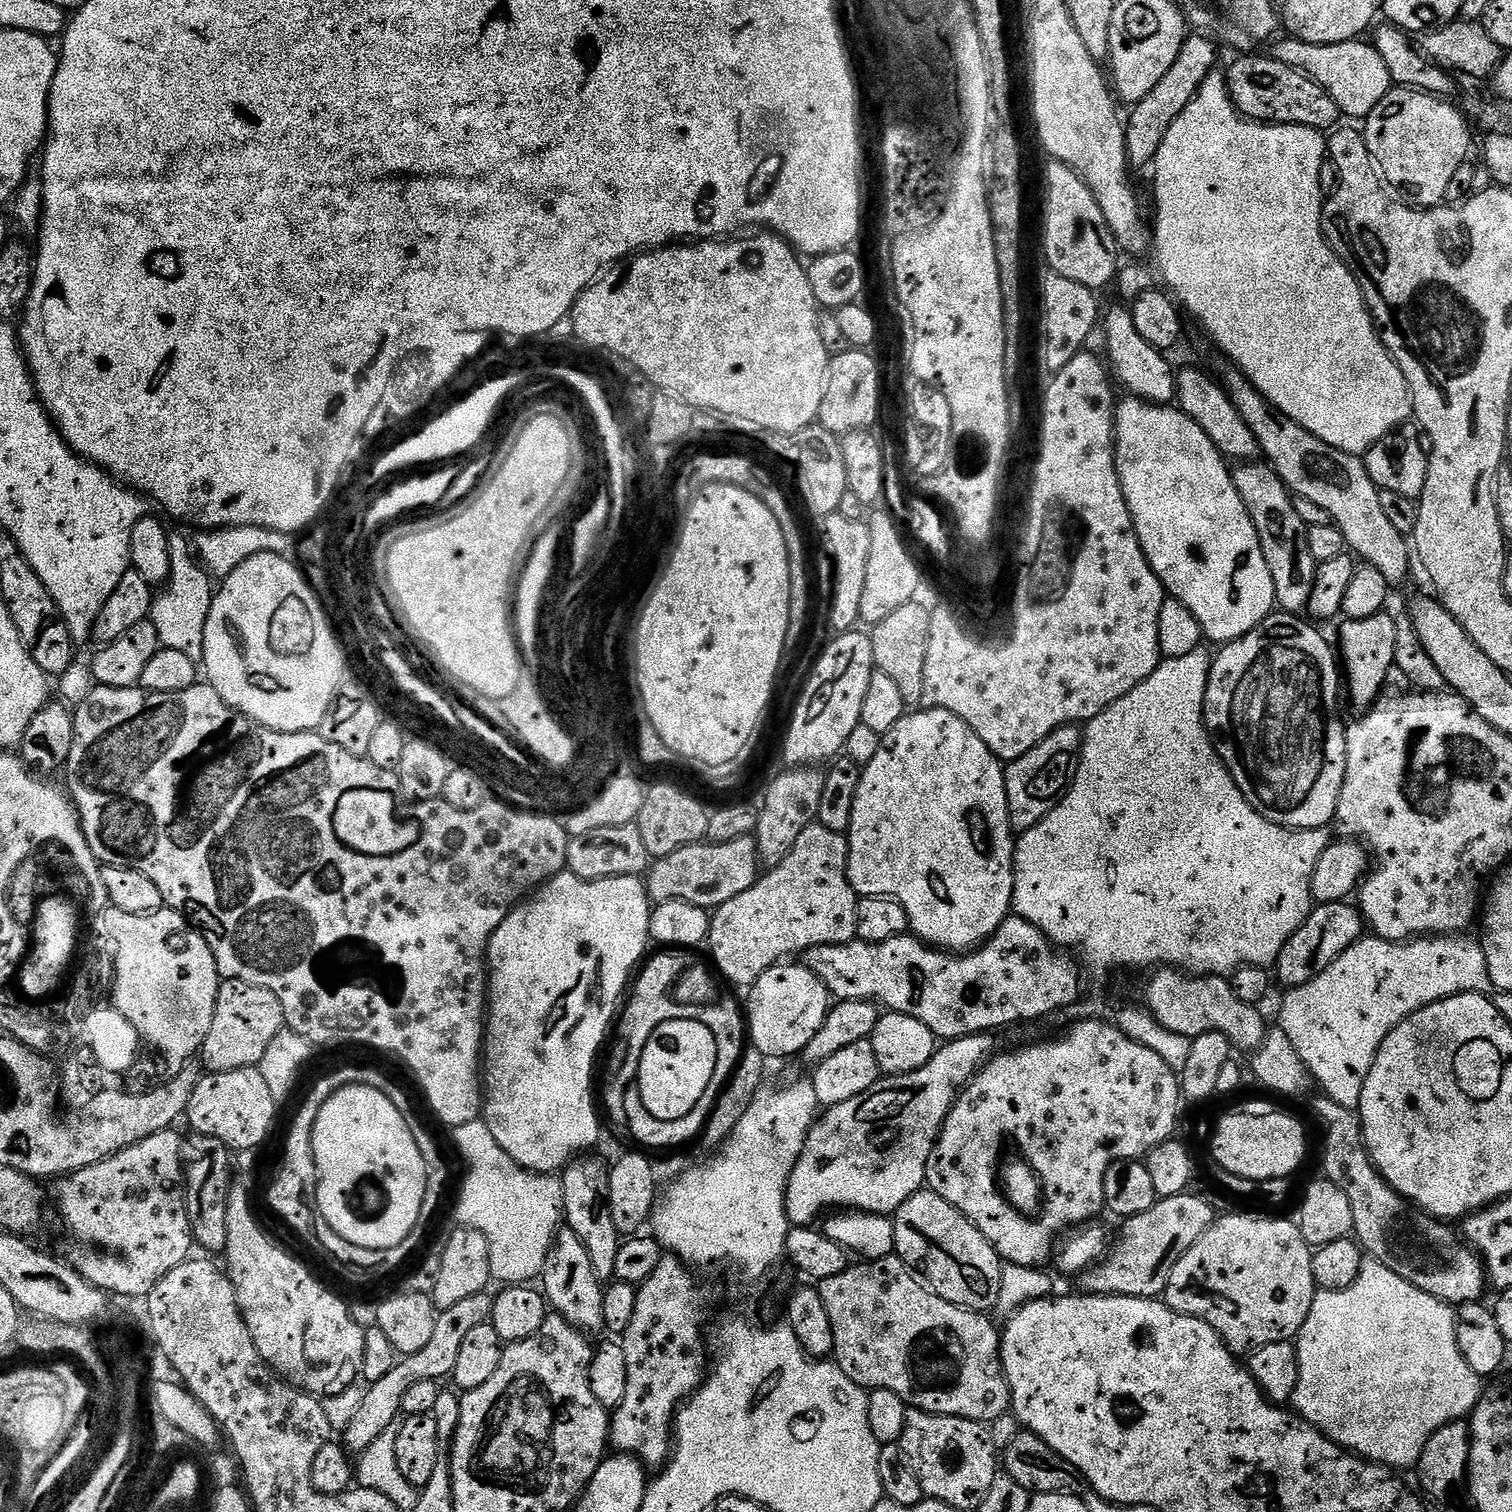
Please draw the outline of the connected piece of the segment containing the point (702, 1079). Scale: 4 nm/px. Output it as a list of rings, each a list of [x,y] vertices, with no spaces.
[[[671,1018],[659,1025],[650,1035],[645,1048],[638,1055],[638,1061],[640,1061],[638,1087],[646,1110],[650,1110],[650,1114],[654,1114],[654,1118],[659,1120],[677,1120],[686,1118],[686,1114],[690,1114],[690,1110],[694,1110],[694,1106],[702,1102],[702,1094],[706,1094],[716,1073],[718,1046],[714,1042],[714,1034],[710,1034],[710,1030],[702,1022]]]

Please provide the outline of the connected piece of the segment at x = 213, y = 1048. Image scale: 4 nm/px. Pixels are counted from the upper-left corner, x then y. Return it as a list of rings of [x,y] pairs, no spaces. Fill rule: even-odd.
[[[224,980],[218,990],[210,1034],[206,1034],[206,1042],[198,1053],[199,1063],[208,1072],[255,1068],[266,1054],[270,1042],[274,1042],[276,1035],[285,1031],[285,1028],[282,1002],[278,1002],[270,990],[241,980]]]

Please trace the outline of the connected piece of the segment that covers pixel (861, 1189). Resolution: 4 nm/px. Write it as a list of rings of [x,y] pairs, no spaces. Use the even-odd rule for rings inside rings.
[[[979,1032],[941,1043],[926,1066],[900,1076],[885,1075],[874,1086],[870,1086],[870,1090],[858,1094],[858,1098],[850,1098],[850,1102],[842,1102],[827,1109],[809,1130],[804,1148],[788,1175],[784,1209],[788,1212],[789,1225],[811,1225],[820,1208],[892,1214],[913,1194],[921,1191],[926,1184],[926,1162],[930,1158],[930,1150],[934,1150],[936,1140],[940,1137],[944,1119],[956,1105],[956,1097],[992,1059],[997,1051],[996,1038],[995,1035]]]

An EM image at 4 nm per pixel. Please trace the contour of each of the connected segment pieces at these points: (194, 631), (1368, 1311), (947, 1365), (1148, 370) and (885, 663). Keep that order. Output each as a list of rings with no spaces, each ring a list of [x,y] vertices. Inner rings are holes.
[[[174,532],[169,535],[168,541],[171,577],[164,586],[166,592],[157,595],[150,619],[158,630],[163,647],[179,650],[198,664],[204,658],[206,618],[209,617],[210,606],[215,596],[214,584],[209,573],[195,560],[189,540],[187,542],[182,535]]]
[[[1365,1259],[1360,1267],[1360,1273],[1350,1286],[1337,1292],[1317,1291],[1308,1317],[1294,1340],[1298,1354],[1298,1380],[1290,1401],[1291,1407],[1304,1421],[1313,1424],[1323,1436],[1329,1436],[1340,1448],[1355,1452],[1356,1455],[1364,1457],[1365,1460],[1372,1460],[1375,1464],[1385,1464],[1393,1470],[1415,1469],[1418,1458],[1422,1458],[1422,1446],[1426,1446],[1430,1434],[1443,1424],[1467,1417],[1480,1400],[1482,1377],[1474,1374],[1470,1366],[1466,1366],[1466,1358],[1462,1358],[1462,1350],[1458,1350],[1457,1319],[1453,1305],[1445,1304],[1438,1297],[1423,1292],[1418,1286],[1406,1282],[1406,1278],[1394,1274],[1394,1270],[1390,1270],[1384,1264],[1379,1264],[1377,1260]]]
[[[895,1254],[883,1256],[877,1260],[864,1260],[856,1263],[848,1267],[845,1272],[834,1274],[832,1278],[821,1280],[818,1284],[822,1294],[822,1302],[826,1302],[826,1311],[830,1314],[830,1326],[834,1330],[834,1350],[832,1351],[834,1363],[840,1367],[842,1374],[846,1374],[846,1378],[850,1378],[850,1382],[854,1382],[859,1388],[865,1390],[873,1388],[890,1390],[892,1393],[898,1394],[898,1398],[902,1398],[909,1409],[920,1408],[924,1412],[933,1412],[939,1416],[957,1416],[967,1420],[989,1422],[988,1420],[996,1420],[1003,1412],[1009,1411],[1008,1383],[1004,1377],[1004,1368],[1000,1364],[1001,1329],[997,1325],[995,1328],[987,1320],[989,1317],[985,1313],[975,1312],[972,1308],[963,1308],[954,1302],[946,1302],[946,1298],[942,1298],[933,1292],[927,1284],[921,1282],[917,1273],[913,1272]]]
[[[1127,307],[1112,308],[1103,313],[1102,329],[1105,332],[1106,360],[1117,381],[1129,388],[1133,397],[1150,404],[1171,405],[1176,398],[1176,372],[1168,365],[1169,357],[1159,352],[1134,327],[1134,318]]]
[[[920,602],[898,606],[894,614],[886,614],[882,622],[871,625],[870,635],[874,650],[875,671],[886,674],[898,686],[905,705],[920,706],[925,703],[926,646],[930,642],[931,611]]]

